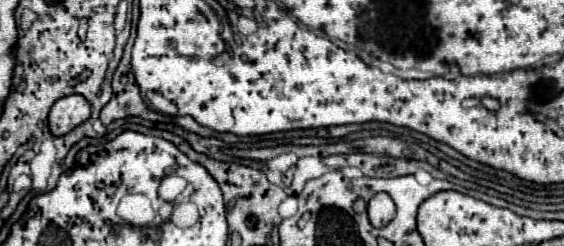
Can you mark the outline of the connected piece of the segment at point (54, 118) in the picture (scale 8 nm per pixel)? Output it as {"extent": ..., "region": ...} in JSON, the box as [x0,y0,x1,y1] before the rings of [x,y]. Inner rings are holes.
{"extent":[48,94,90,136],"region":[[[70,94],[54,102],[48,116],[48,126],[52,136],[64,136],[88,118],[90,118],[88,100],[82,94]]]}

